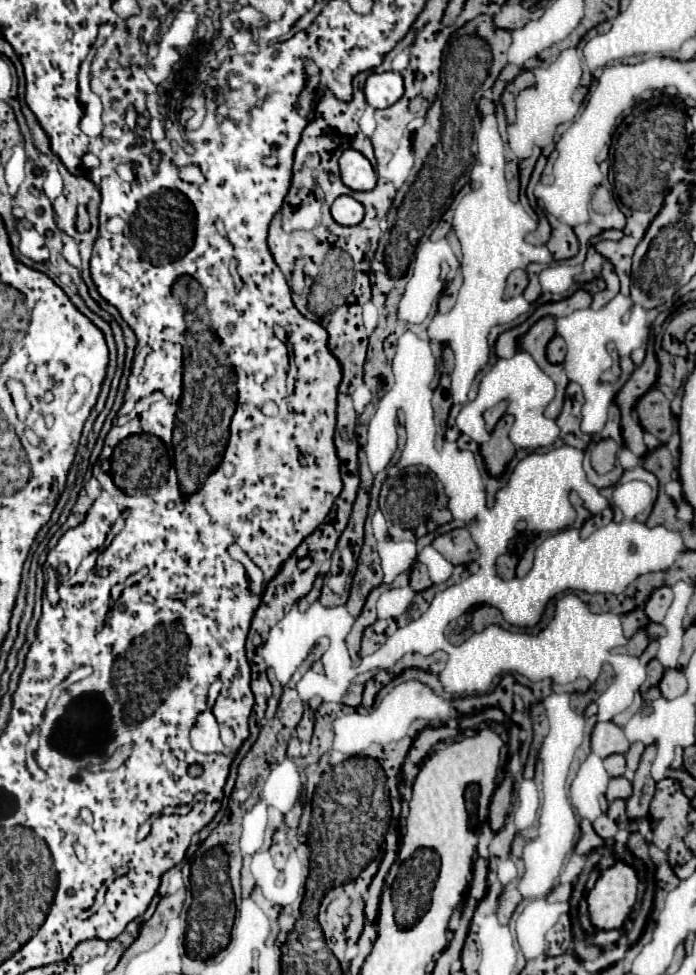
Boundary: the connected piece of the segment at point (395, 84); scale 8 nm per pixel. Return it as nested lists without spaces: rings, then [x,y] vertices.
[[[393,72],[371,74],[365,82],[365,98],[373,108],[389,108],[403,96],[403,78]]]

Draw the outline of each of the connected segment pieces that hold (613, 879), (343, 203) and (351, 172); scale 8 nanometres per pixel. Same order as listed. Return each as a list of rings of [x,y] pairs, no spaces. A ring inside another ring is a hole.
[[[617,860],[611,868],[603,870],[587,894],[593,926],[601,930],[621,928],[637,900],[637,886],[635,868],[623,860]]]
[[[339,196],[331,206],[331,216],[341,226],[357,226],[363,220],[363,204],[351,196]]]
[[[345,150],[339,158],[339,170],[341,180],[345,186],[357,192],[373,190],[377,184],[377,174],[371,166],[371,162],[357,150]]]

